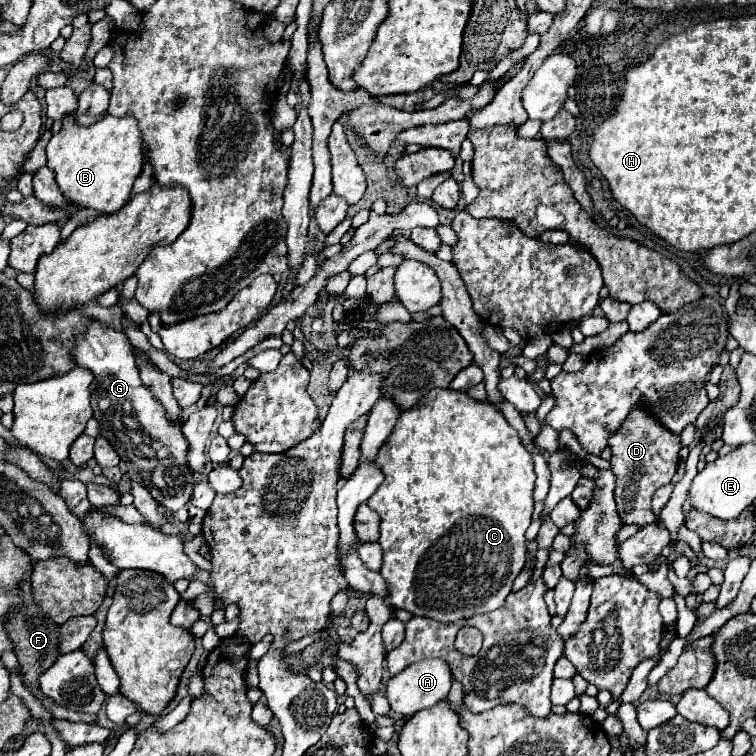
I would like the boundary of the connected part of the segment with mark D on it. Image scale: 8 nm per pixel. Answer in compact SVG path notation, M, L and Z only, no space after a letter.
M636 407L636 411L624 421L624 427L620 427L620 431L608 439L608 445L612 449L610 465L612 473L616 475L616 507L622 523L638 527L654 523L656 515L650 509L650 501L654 491L668 485L678 469L678 451L682 447L680 439L652 421L652 415L648 415L644 407Z

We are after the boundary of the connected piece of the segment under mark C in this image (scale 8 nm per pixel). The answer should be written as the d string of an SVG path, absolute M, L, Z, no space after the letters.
M472 363L472 367L466 367L464 371L460 371L460 375L456 375L456 379L450 383L450 389L432 391L432 395L428 395L428 399L424 399L424 403L418 403L416 407L412 407L400 415L392 435L388 437L384 447L378 451L378 459L376 459L384 473L384 481L376 489L376 493L368 499L368 507L380 515L378 543L382 545L382 551L384 551L384 563L382 563L380 575L384 577L384 581L388 585L390 605L394 609L404 609L416 617L428 617L428 619L436 619L440 623L456 623L460 619L470 619L474 615L488 613L488 611L502 607L508 593L512 591L514 579L518 577L518 573L522 571L522 567L526 563L524 533L532 521L532 509L534 509L534 499L532 499L534 481L536 481L534 459L528 453L528 449L522 445L518 431L508 425L508 421L496 411L496 407L492 403L478 403L478 401L470 399L466 393L462 393L462 391L468 391L470 387L478 385L482 379L484 379L484 375L482 375L480 367L476 367L476 363Z

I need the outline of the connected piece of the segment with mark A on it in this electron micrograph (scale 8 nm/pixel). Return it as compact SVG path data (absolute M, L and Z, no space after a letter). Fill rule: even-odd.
M422 659L412 665L408 665L404 671L394 675L386 683L386 697L390 701L390 707L400 715L414 715L420 709L434 707L440 701L446 701L448 691L452 687L452 673L444 659Z

